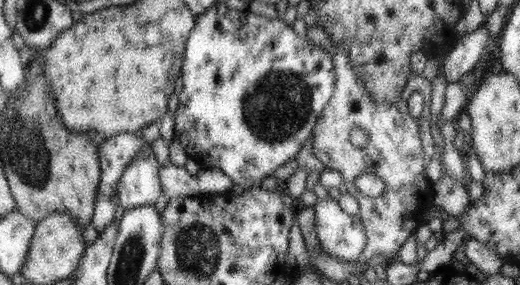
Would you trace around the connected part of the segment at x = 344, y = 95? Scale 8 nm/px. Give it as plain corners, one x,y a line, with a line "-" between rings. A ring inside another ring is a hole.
316,24
306,31
306,37
311,43
331,51
337,81
334,85
334,95
327,102
325,109
319,116
319,125
315,128
310,143
312,153
329,169
338,171
343,176
344,191
349,192
359,204
358,218
364,225
367,241
364,252
360,255
360,262
366,263
371,257
385,257
386,264
396,260
399,247
416,233
421,225
421,215
428,211
431,199
431,183
425,177
425,153
419,139
419,123
407,110
407,99
418,91
424,97
421,112
423,118
429,118
431,103
431,86
436,82
431,73
410,74
409,81
397,101
393,103
379,103
370,95
366,84
358,81
358,71
354,71
354,64
350,62
349,47
342,43
334,43
321,24
-
352,129
363,129
369,135
369,143
362,149
350,142
-
364,173
374,173
383,180
386,190
379,197
367,197
359,193
354,186
354,179

